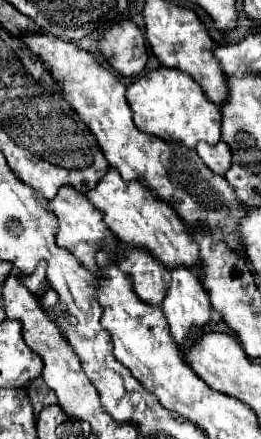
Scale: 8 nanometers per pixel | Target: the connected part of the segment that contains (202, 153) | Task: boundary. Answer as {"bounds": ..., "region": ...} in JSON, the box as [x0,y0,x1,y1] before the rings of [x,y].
{"bounds":[127,66,231,176],"region":[[[165,66],[145,72],[127,88],[127,102],[133,110],[133,122],[139,130],[159,136],[165,142],[179,142],[187,148],[195,148],[199,142],[197,154],[209,166],[209,170],[223,176],[231,168],[231,150],[221,140],[221,112],[209,102],[201,86],[189,74]]]}

